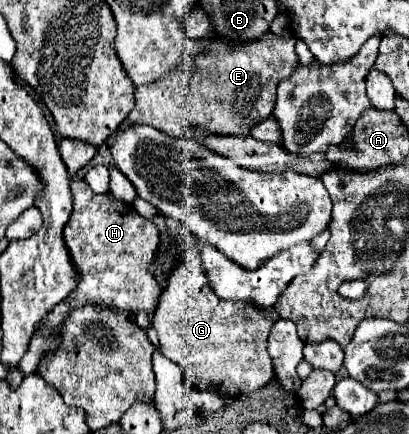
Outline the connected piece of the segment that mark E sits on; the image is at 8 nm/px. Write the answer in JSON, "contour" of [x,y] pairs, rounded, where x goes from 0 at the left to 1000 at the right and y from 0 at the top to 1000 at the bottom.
{"contour":[[[653,78],[643,92],[599,106],[560,106],[545,92],[516,97],[516,124],[482,134],[487,166],[462,180],[462,203],[443,203],[443,171],[413,166],[374,194],[330,207],[330,249],[315,263],[325,286],[364,286],[384,300],[447,318],[457,286],[482,281],[540,313],[609,313],[609,300],[653,276],[672,240],[677,194],[711,175],[726,152],[721,88]]]}

